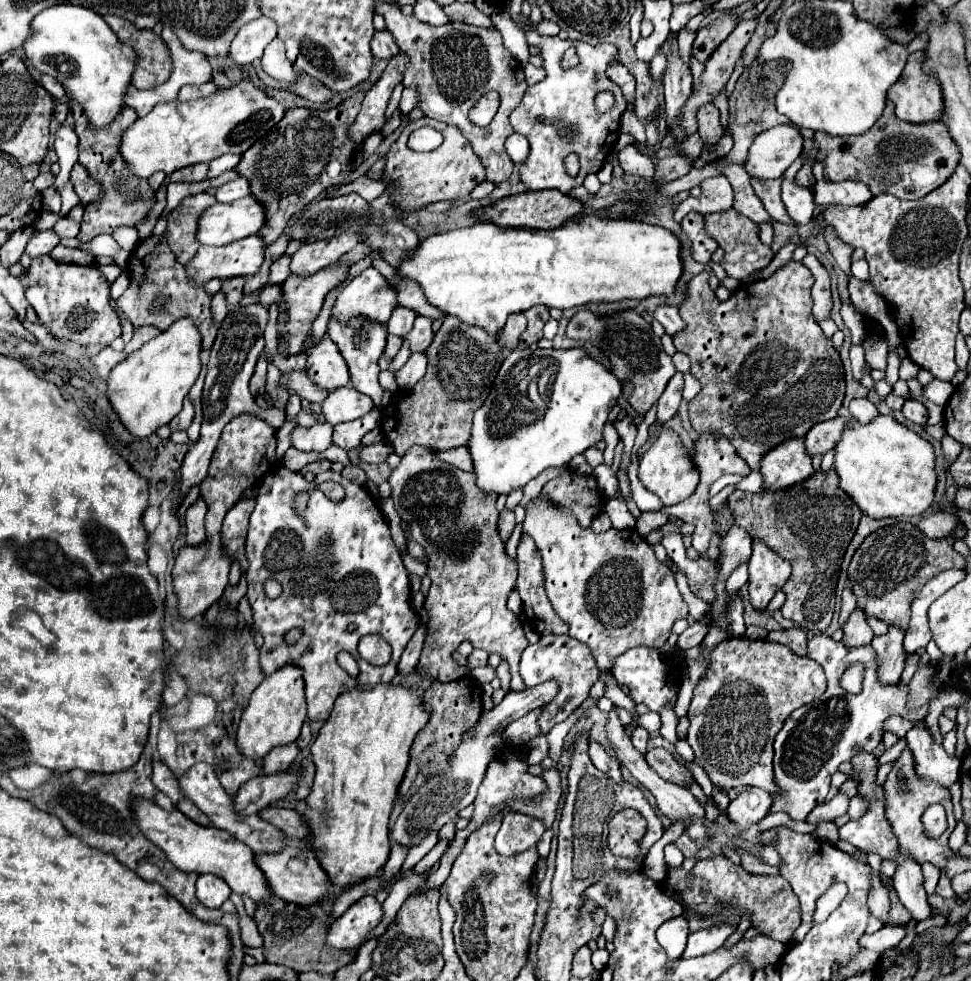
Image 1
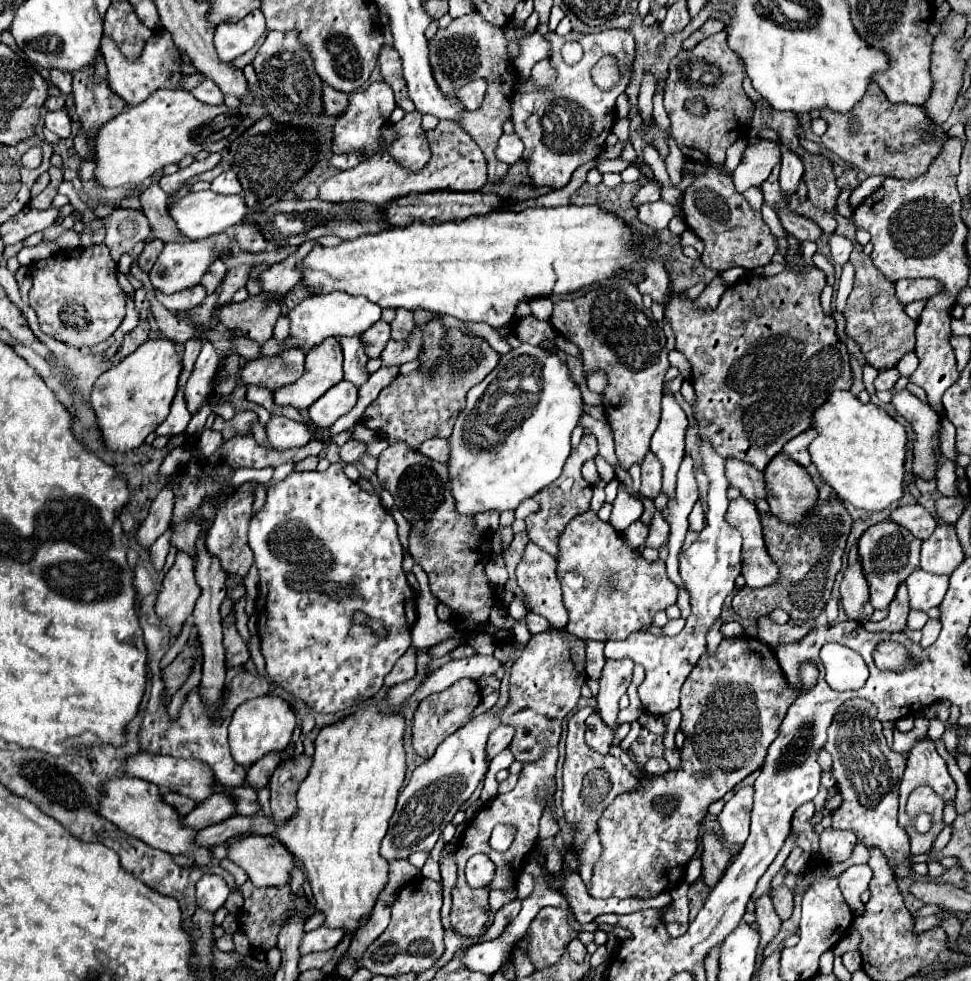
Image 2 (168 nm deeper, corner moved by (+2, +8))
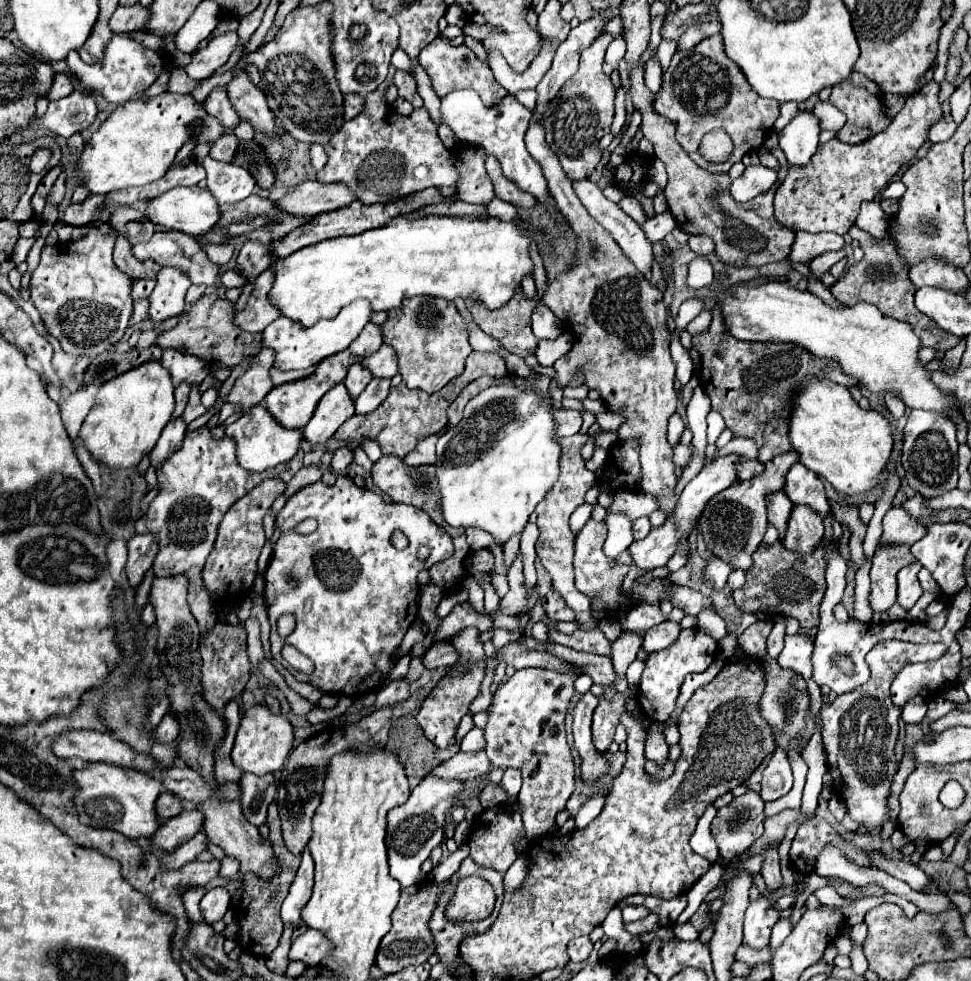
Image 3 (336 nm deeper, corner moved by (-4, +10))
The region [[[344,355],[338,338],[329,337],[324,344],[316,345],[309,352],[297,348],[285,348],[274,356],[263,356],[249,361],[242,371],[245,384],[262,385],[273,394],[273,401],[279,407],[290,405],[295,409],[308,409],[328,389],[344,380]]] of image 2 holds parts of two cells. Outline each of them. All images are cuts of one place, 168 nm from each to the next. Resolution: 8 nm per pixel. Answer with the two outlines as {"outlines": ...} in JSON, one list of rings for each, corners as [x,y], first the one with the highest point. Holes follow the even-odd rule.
{"outlines":[[[[329,337],[328,340],[324,340],[324,344],[316,345],[316,348],[306,352],[303,375],[297,381],[294,381],[294,383],[281,386],[281,388],[272,391],[275,405],[279,405],[279,407],[290,405],[297,410],[308,409],[328,389],[340,383],[341,380],[344,380],[343,362],[344,355],[338,338]]],[[[285,348],[274,356],[263,356],[249,361],[242,371],[245,384],[262,385],[274,391],[297,381],[305,370],[306,352],[297,348]]]]}

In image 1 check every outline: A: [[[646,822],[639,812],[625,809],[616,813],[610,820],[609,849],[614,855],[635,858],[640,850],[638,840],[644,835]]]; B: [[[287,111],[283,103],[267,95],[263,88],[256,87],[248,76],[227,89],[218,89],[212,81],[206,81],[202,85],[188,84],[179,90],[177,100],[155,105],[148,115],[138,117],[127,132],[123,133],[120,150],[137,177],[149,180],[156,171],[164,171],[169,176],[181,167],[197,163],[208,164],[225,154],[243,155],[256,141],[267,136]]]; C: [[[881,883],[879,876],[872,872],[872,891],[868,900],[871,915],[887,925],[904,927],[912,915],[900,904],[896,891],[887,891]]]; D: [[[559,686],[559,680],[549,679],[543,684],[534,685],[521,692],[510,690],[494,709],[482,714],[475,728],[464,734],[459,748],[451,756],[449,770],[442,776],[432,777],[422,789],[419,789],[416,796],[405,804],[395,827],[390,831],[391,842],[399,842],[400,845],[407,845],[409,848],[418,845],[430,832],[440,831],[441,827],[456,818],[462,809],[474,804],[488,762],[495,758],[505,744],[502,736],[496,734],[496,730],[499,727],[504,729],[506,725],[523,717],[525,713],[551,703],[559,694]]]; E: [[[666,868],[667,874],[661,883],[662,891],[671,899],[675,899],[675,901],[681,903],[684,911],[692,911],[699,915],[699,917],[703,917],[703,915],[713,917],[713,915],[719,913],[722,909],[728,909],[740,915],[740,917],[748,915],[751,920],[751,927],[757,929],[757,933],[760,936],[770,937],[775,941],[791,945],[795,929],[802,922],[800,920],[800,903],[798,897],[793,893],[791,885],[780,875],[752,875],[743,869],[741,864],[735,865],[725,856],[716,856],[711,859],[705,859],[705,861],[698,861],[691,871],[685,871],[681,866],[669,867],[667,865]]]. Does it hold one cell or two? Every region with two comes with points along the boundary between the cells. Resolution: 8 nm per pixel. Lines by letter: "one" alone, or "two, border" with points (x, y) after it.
A: one
B: two, border (218, 90), (201, 98), (177, 100)
C: two, border (890, 891), (890, 911), (887, 916), (887, 922)
D: one
E: one

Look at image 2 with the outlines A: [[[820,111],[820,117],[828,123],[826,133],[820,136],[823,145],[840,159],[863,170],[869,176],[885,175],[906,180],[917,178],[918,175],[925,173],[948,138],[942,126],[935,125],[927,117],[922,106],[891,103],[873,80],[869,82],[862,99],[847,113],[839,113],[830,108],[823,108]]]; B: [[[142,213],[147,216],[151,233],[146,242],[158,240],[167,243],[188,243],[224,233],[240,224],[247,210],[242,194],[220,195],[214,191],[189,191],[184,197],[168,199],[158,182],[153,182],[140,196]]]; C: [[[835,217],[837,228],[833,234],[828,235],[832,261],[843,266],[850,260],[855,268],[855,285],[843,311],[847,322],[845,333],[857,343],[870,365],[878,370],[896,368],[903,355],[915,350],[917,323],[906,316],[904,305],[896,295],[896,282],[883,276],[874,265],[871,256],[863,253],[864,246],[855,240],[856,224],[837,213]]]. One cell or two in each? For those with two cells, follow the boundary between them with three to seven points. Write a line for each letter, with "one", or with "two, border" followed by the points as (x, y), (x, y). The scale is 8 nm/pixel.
A: one
B: two, border (168, 199), (168, 215), (176, 226), (190, 239)
C: two, border (834, 232), (845, 236), (852, 243), (850, 259)

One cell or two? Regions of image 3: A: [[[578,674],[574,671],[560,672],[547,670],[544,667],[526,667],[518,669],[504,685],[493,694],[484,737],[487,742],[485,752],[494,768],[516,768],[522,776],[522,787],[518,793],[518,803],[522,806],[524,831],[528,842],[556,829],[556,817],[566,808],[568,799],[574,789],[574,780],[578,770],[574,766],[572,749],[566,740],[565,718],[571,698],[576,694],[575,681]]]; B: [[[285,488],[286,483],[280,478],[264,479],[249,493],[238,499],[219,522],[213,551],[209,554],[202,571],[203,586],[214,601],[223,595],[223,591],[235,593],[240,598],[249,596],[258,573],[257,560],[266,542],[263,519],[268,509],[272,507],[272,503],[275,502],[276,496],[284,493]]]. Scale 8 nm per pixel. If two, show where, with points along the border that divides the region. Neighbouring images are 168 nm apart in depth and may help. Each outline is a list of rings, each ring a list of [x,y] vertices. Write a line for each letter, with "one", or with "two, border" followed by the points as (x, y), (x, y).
A: one
B: one

